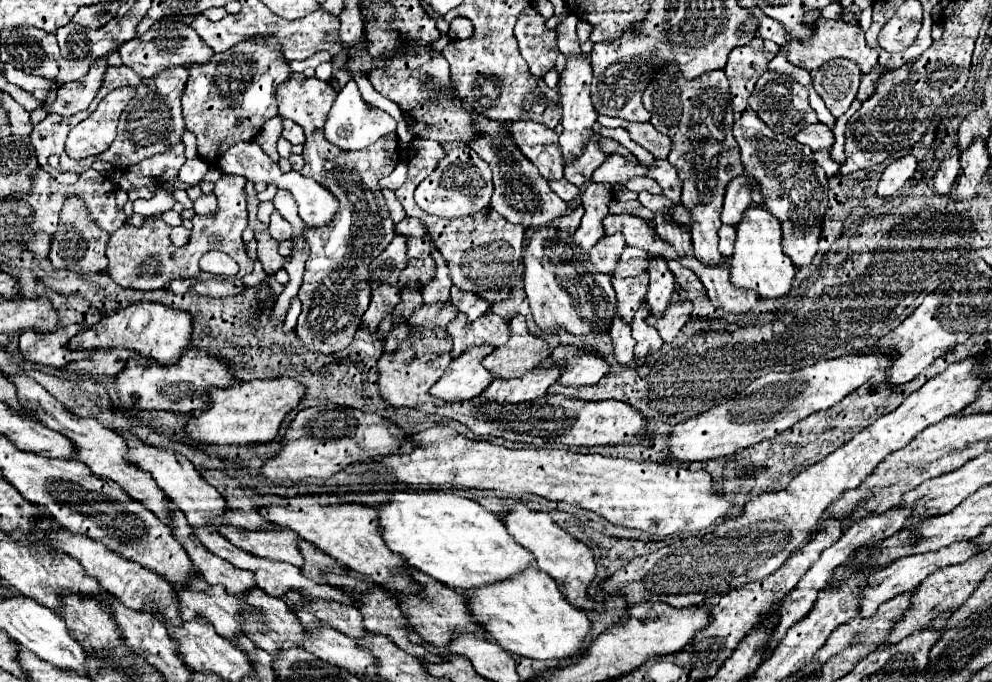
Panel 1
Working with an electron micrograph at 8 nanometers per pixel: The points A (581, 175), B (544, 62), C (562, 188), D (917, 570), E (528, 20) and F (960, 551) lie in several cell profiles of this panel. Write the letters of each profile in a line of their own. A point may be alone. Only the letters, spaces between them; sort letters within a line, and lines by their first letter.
A
B E
C
D F

